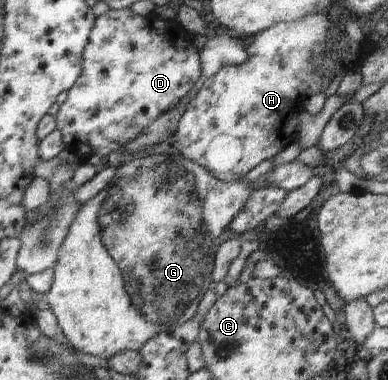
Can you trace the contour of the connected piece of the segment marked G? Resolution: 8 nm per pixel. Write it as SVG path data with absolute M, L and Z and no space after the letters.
M149 151L144 156L138 156L138 158L130 160L128 164L122 162L122 164L118 165L107 188L99 192L93 199L87 200L76 211L66 236L59 246L57 261L53 266L54 280L47 292L46 302L50 304L62 332L69 340L70 346L76 348L78 354L87 361L101 361L105 363L106 360L113 357L116 353L138 351L145 342L155 337L160 331L183 325L192 319L196 314L200 300L202 300L204 293L209 290L208 286L213 281L211 274L215 262L216 248L228 233L230 221L240 212L241 208L244 208L250 193L254 192L252 187L253 182L249 181L228 182L218 180L203 166L178 155L175 159L169 158L162 161L156 154Z

